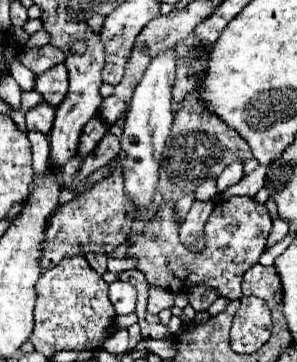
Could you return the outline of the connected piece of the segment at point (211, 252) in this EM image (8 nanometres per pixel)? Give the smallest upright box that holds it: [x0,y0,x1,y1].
[128,196,272,300]

